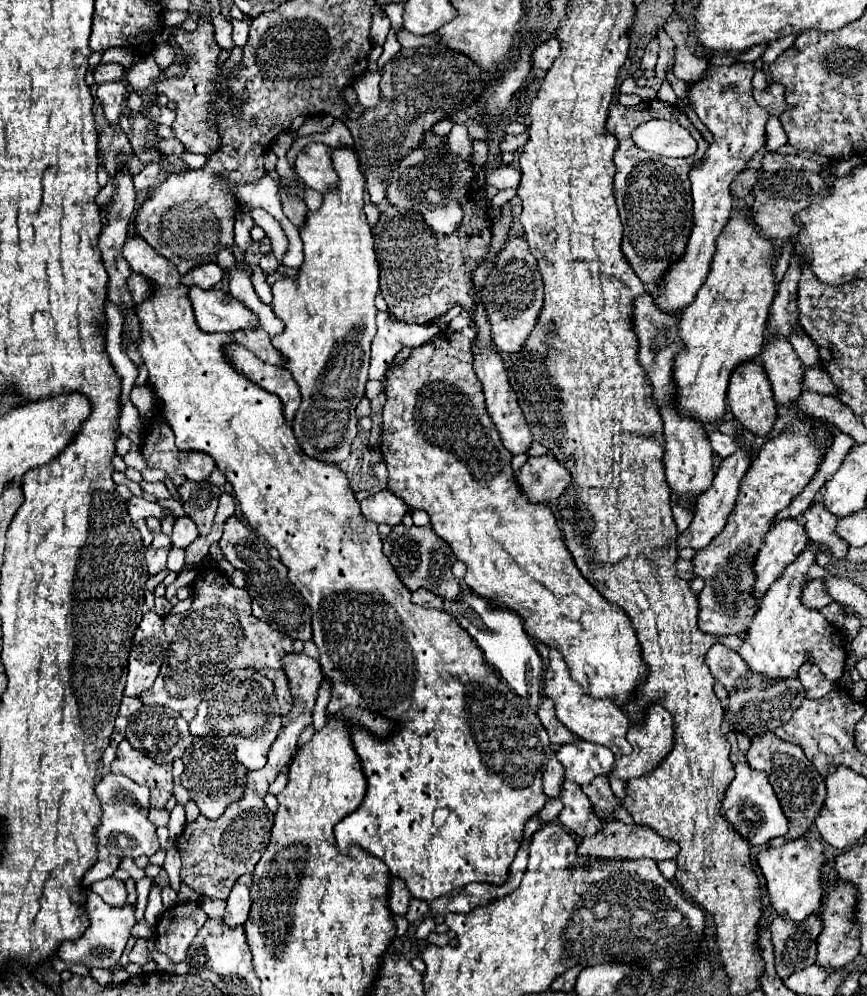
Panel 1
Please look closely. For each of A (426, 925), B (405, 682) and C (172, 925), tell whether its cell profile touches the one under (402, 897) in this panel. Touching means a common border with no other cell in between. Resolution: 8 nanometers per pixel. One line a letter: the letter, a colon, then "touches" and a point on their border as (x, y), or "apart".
A: apart
B: touches (405, 885)
C: apart

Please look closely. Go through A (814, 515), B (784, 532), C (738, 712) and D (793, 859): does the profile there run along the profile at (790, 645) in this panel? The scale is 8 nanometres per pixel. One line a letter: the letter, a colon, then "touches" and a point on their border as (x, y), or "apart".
A: touches (820, 543)
B: touches (784, 568)
C: touches (761, 674)
D: apart

